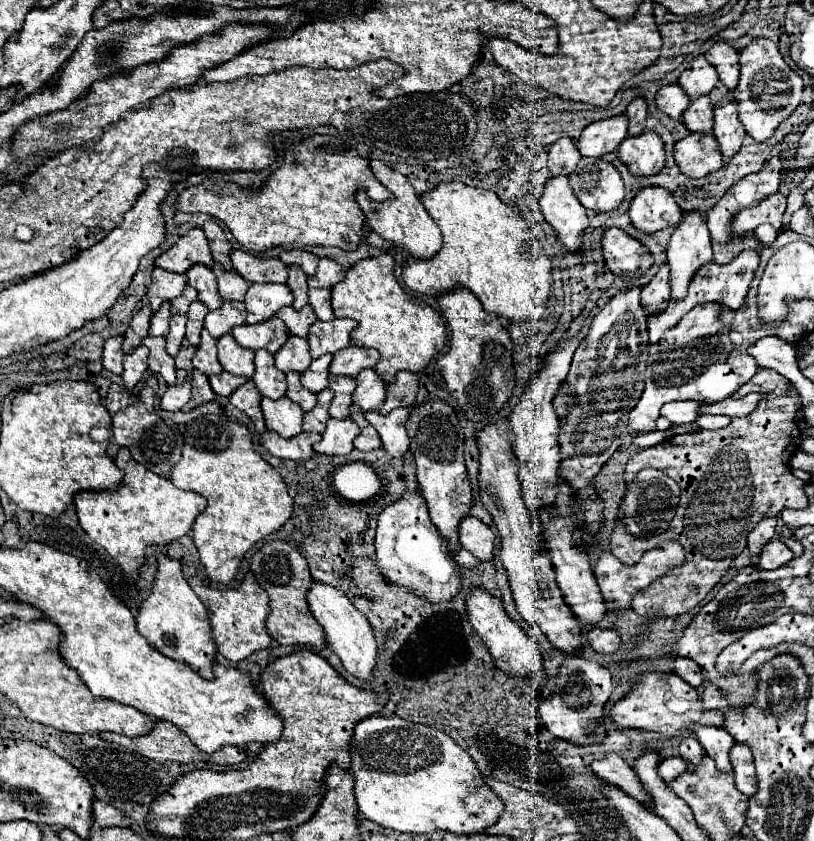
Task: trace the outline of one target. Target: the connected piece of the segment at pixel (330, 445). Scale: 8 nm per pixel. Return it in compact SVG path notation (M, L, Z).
M329 419L321 441L317 441L313 449L323 455L347 455L353 451L353 439L357 431L359 427L351 419Z

